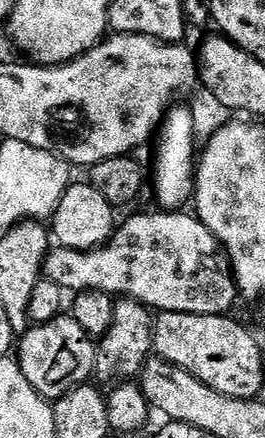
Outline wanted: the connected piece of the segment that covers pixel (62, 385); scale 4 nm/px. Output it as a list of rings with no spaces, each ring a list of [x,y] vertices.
[[[61,315],[50,323],[32,325],[19,338],[20,370],[22,375],[26,375],[34,391],[38,391],[45,399],[55,399],[85,384],[93,376],[96,368],[96,347],[94,338],[82,331],[82,326],[71,315]]]

